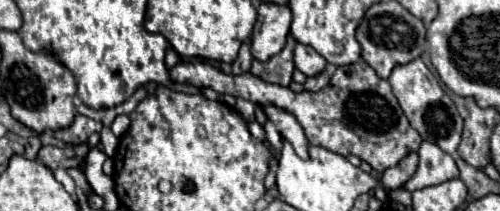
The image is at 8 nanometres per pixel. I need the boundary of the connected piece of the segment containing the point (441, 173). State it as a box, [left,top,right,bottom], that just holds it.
[404,141,458,191]

